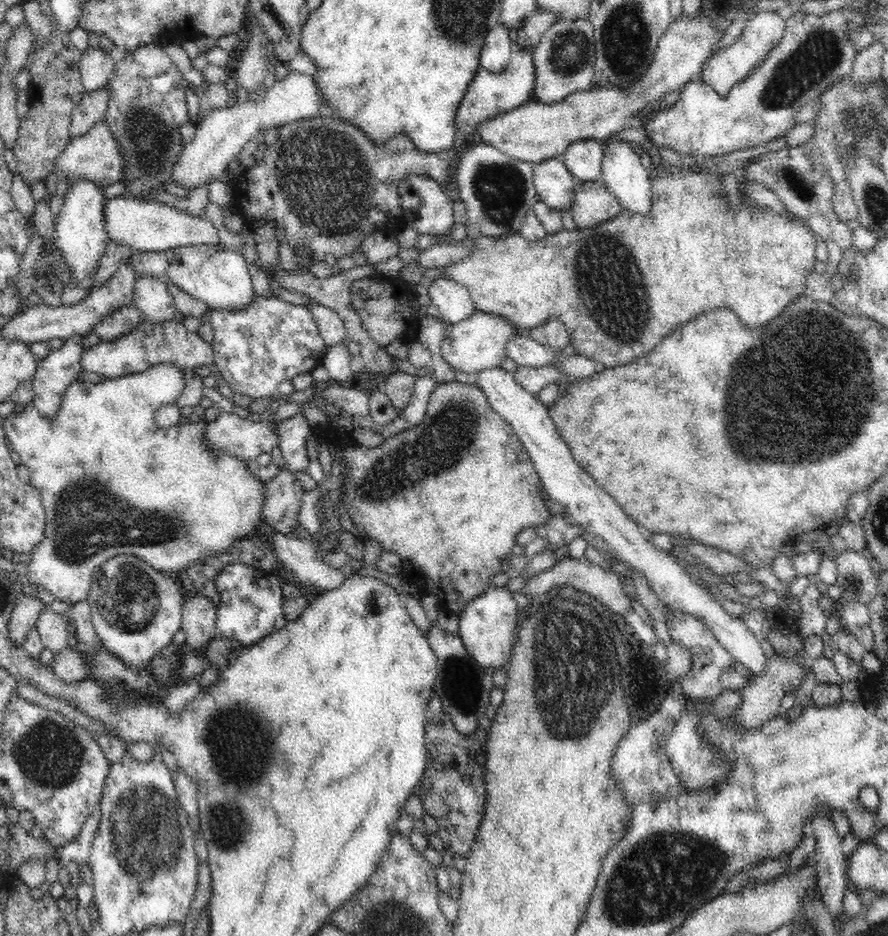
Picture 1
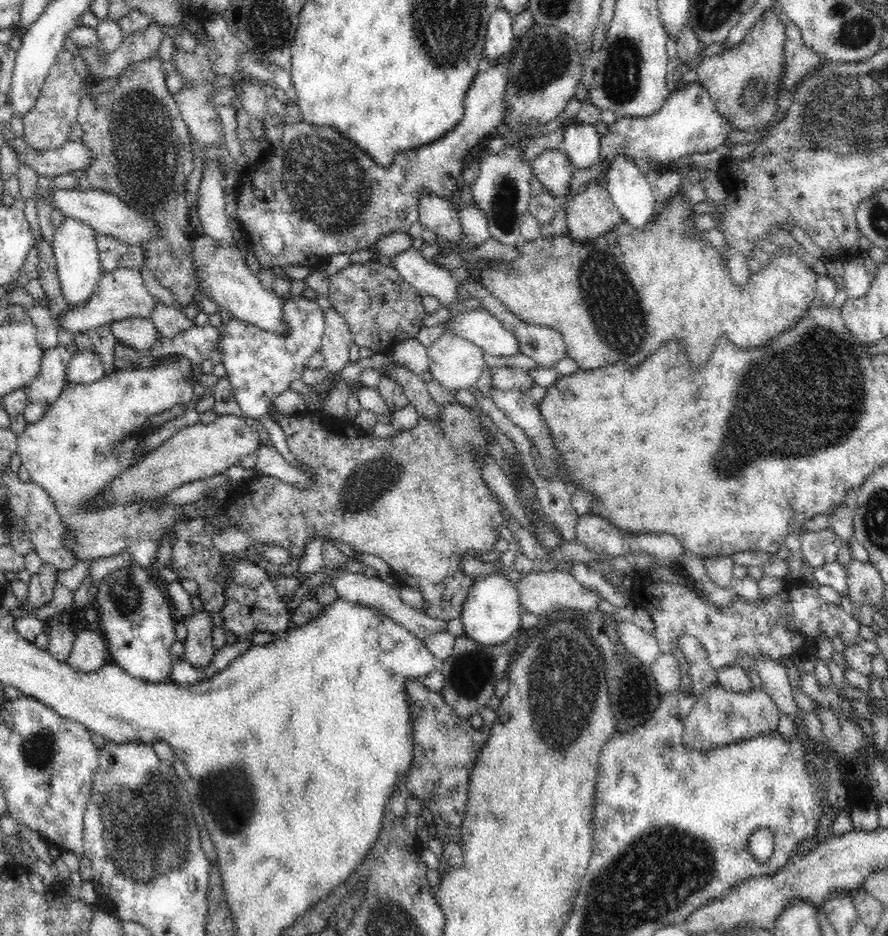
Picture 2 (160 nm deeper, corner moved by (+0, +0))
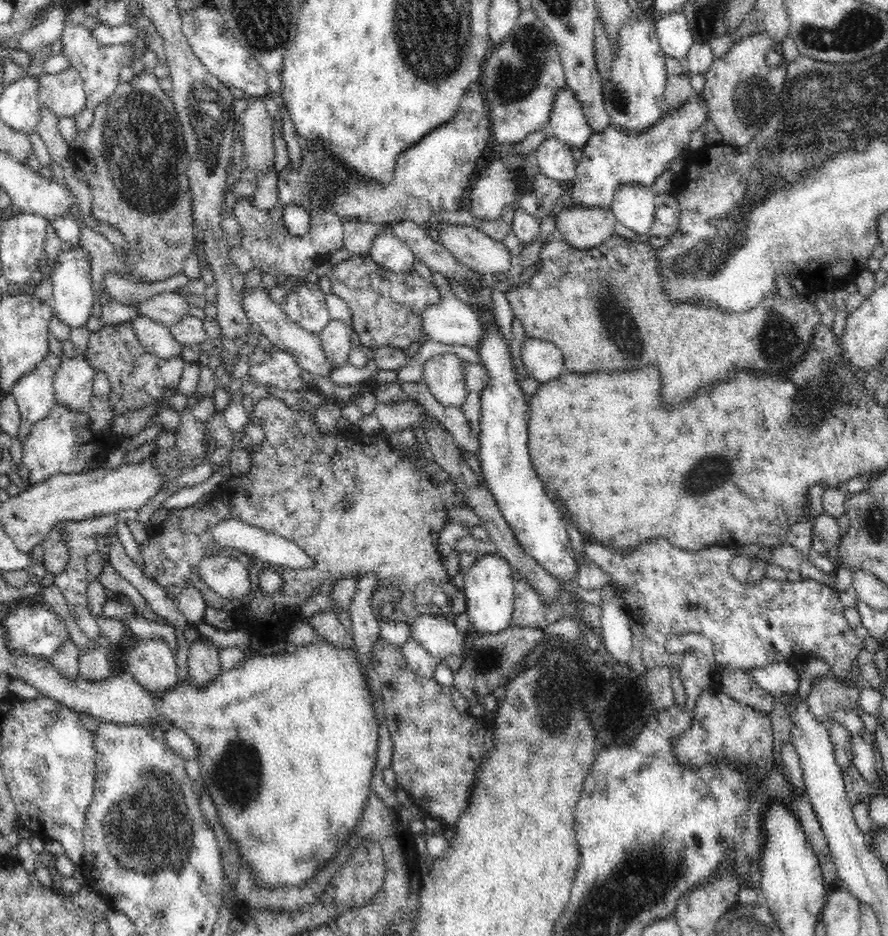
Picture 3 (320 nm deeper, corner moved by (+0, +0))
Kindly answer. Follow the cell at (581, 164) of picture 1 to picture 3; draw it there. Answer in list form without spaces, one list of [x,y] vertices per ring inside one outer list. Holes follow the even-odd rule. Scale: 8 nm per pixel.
[[[566,86],[556,94],[553,105],[548,124],[554,136],[572,151],[584,148],[592,132],[576,95]]]

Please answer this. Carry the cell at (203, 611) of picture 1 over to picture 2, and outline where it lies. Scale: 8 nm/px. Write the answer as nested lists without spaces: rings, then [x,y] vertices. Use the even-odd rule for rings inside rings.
[[[194,611],[189,618],[184,618],[187,627],[187,637],[184,642],[183,656],[194,668],[206,668],[215,655],[212,644],[212,630],[214,627],[210,612]]]

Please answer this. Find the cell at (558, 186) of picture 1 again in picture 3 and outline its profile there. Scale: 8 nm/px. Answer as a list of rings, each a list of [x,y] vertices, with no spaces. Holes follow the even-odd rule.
[[[550,136],[536,150],[537,164],[544,175],[566,187],[574,178],[576,162],[572,149]]]

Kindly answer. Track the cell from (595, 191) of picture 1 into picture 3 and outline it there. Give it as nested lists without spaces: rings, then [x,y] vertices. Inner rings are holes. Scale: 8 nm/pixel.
[[[573,203],[557,214],[558,237],[574,248],[591,249],[614,235],[616,218],[610,208]]]

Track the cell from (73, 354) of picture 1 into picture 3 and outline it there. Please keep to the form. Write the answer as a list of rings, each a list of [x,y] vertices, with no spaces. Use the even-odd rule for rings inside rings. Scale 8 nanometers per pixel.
[[[49,353],[40,365],[28,372],[8,393],[14,396],[21,412],[17,437],[22,443],[26,440],[31,428],[39,420],[48,416],[55,404],[56,394],[53,381],[61,360],[62,358],[56,357],[56,354]]]

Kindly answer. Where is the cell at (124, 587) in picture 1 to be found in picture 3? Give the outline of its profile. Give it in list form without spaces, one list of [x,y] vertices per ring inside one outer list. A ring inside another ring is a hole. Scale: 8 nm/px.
[[[143,636],[138,644],[130,642],[124,654],[128,670],[144,688],[158,693],[176,685],[175,655],[164,639]]]

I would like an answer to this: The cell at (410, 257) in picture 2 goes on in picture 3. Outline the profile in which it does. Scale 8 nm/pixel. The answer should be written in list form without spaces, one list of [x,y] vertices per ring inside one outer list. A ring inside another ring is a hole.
[[[380,232],[376,235],[368,255],[382,268],[396,273],[411,271],[416,261],[410,247],[392,232]]]

